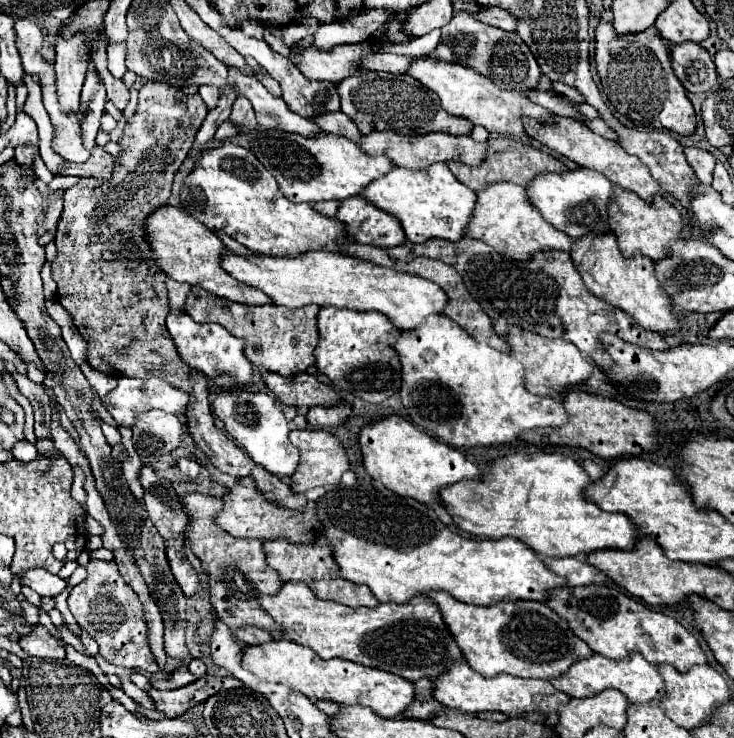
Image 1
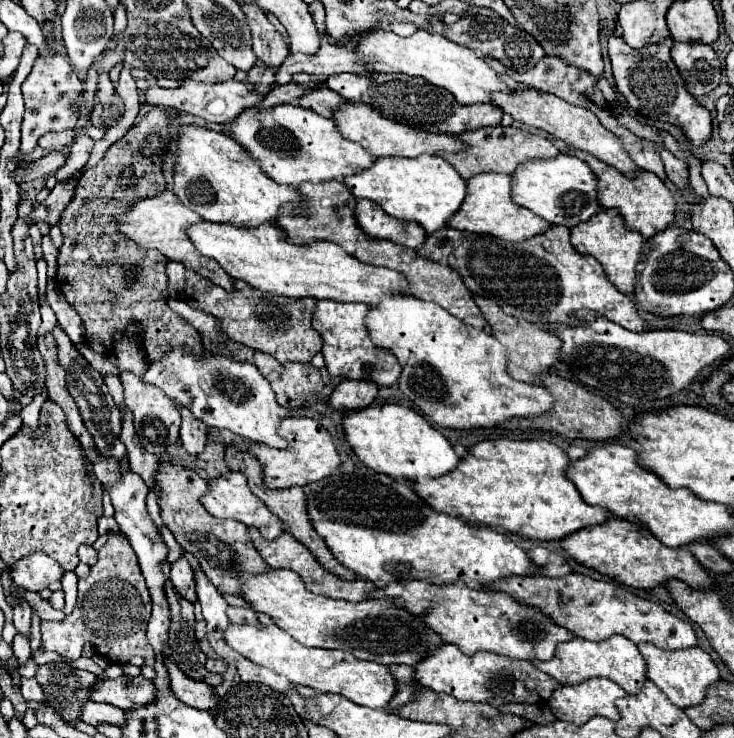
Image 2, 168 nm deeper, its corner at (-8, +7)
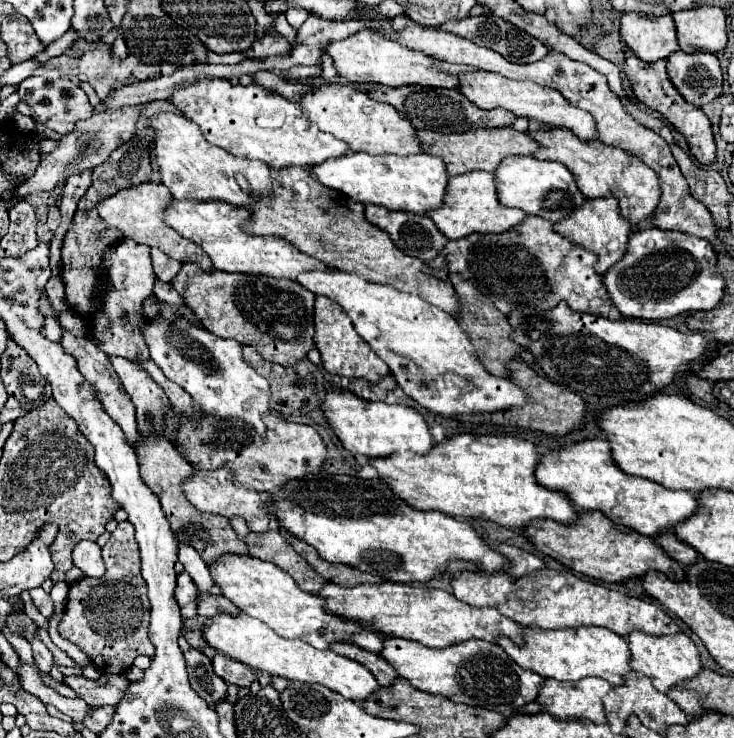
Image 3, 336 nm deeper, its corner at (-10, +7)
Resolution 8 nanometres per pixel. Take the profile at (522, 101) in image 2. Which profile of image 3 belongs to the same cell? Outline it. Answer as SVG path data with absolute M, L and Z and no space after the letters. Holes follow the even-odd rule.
M487 71L459 73L457 77L459 77L457 91L481 109L503 107L503 109L515 113L517 117L537 119L547 127L565 127L565 129L571 129L583 141L595 141L595 121L591 119L591 115L587 111L567 103L567 99L563 99L563 95L559 95L559 91L555 91L555 89L541 87L533 81L515 81L515 79L509 79L509 77L503 77L497 73L487 73Z

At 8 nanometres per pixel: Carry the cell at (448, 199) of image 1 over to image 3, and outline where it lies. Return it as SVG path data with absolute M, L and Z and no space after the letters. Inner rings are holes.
M349 153L349 155L341 155L337 159L327 159L315 167L307 167L307 171L311 173L313 179L319 179L321 185L339 191L357 203L365 203L365 205L375 203L375 205L383 205L393 211L413 211L413 213L425 213L427 209L437 209L443 203L445 187L449 181L443 159L429 155L429 153L419 153L419 155L409 155L409 157Z

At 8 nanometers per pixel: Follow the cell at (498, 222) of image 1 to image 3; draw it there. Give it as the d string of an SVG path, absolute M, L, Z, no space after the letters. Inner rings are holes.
M471 171L459 177L451 177L445 189L443 205L439 209L427 211L433 223L447 239L463 239L471 233L503 233L515 225L519 225L527 215L519 209L507 209L497 201L495 179L493 173Z

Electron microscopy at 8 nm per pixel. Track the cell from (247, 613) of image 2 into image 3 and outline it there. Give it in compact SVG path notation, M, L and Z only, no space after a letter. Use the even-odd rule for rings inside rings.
M207 593L197 595L197 615L201 619L213 617L213 615L217 615L217 611L219 613L233 613L233 615L239 613L239 609L223 595L211 595L211 593L209 595Z

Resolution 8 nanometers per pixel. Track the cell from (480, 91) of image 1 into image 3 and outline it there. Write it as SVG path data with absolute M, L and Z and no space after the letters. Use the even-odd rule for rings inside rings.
M359 29L357 33L349 35L341 41L331 41L325 47L325 53L333 59L333 65L337 69L337 75L347 79L349 83L381 83L389 87L401 87L401 85L423 85L423 87L457 87L457 77L443 73L433 67L433 59L427 55L419 55L417 51L411 51L409 47L401 45L399 41L387 39L379 33Z

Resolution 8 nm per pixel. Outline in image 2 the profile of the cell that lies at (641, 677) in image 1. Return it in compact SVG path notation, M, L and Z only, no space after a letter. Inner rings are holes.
M613 635L613 639L607 639L605 643L593 643L581 637L575 637L573 641L567 641L563 645L557 645L555 657L551 661L533 661L533 665L553 679L557 679L561 685L579 685L593 677L607 677L621 685L627 693L637 695L643 691L643 685L647 681L647 661L639 653L637 645L623 635Z

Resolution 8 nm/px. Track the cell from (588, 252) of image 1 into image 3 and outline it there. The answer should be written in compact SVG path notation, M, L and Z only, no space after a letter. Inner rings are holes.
M615 197L585 199L585 203L581 207L577 207L577 211L573 211L573 215L567 215L567 219L561 219L559 223L553 223L553 229L559 235L575 241L577 245L597 253L599 259L593 265L597 273L605 273L611 265L615 265L625 255L627 239L631 235L631 225L621 217L619 201Z

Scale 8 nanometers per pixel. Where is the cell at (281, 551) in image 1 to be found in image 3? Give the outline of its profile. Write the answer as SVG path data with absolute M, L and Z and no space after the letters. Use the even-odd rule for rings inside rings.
M231 517L229 523L237 533L237 537L249 547L251 557L277 565L295 579L299 589L307 593L317 593L327 583L319 573L311 571L309 563L299 557L299 553L285 541L285 537L277 529L269 529L265 533L253 533L239 517Z

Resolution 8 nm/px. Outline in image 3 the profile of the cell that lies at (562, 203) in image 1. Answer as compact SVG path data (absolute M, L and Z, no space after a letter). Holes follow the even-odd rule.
M505 157L495 169L495 185L501 205L517 207L527 215L537 215L553 223L571 215L585 201L567 167L561 167L561 163L555 161L539 161L535 157Z

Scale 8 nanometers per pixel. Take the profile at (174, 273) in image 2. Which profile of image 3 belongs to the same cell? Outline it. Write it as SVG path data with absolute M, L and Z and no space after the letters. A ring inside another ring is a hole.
M151 249L151 257L153 257L153 271L161 281L171 281L181 269L181 261L173 261L159 249Z

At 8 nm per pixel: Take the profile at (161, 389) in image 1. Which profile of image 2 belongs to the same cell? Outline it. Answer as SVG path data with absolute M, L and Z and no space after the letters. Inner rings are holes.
M189 349L171 351L165 359L153 363L143 381L159 387L171 401L187 407L205 425L229 429L239 437L263 443L275 449L287 449L287 441L277 433L283 421L283 407L275 399L275 391L251 363L237 363L227 357L195 359Z

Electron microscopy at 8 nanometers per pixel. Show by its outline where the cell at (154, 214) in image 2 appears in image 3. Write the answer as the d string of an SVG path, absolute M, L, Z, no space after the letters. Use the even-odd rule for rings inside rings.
M139 183L135 187L125 187L119 189L115 195L103 199L97 205L97 211L101 215L103 221L107 221L109 225L117 227L121 231L123 237L133 239L135 243L143 243L147 247L157 247L161 249L165 255L169 255L171 259L177 259L181 263L197 263L203 271L211 271L211 259L207 259L207 253L203 253L203 249L199 245L195 245L193 241L187 241L185 237L181 237L177 231L173 231L171 227L167 227L163 223L163 207L167 203L171 203L171 193L167 191L167 187L163 187L161 183Z

